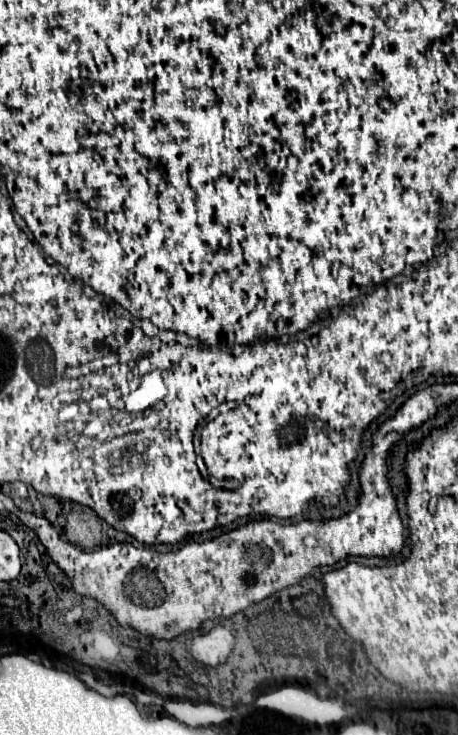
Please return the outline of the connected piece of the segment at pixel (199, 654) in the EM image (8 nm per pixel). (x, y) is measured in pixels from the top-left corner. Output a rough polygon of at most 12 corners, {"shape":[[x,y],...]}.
{"shape":[[217,625],[193,637],[191,655],[215,667],[227,661],[233,633]]}

